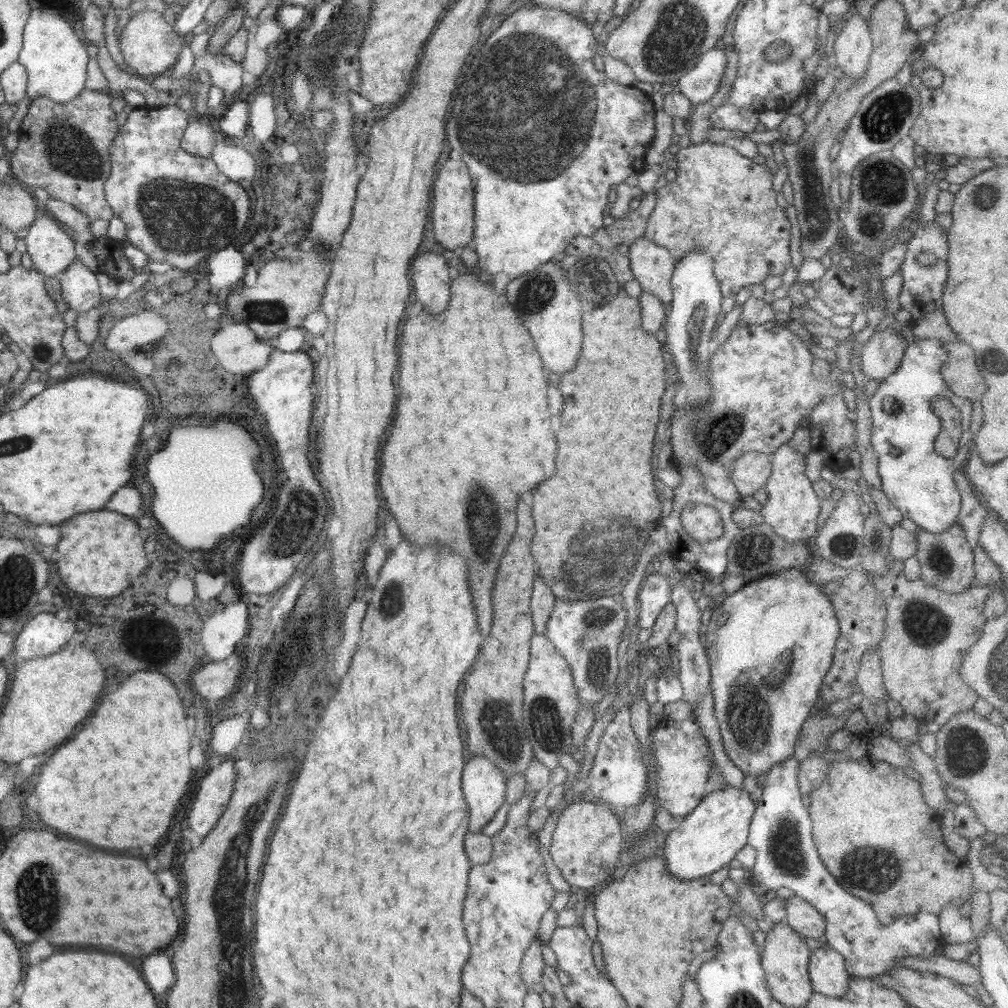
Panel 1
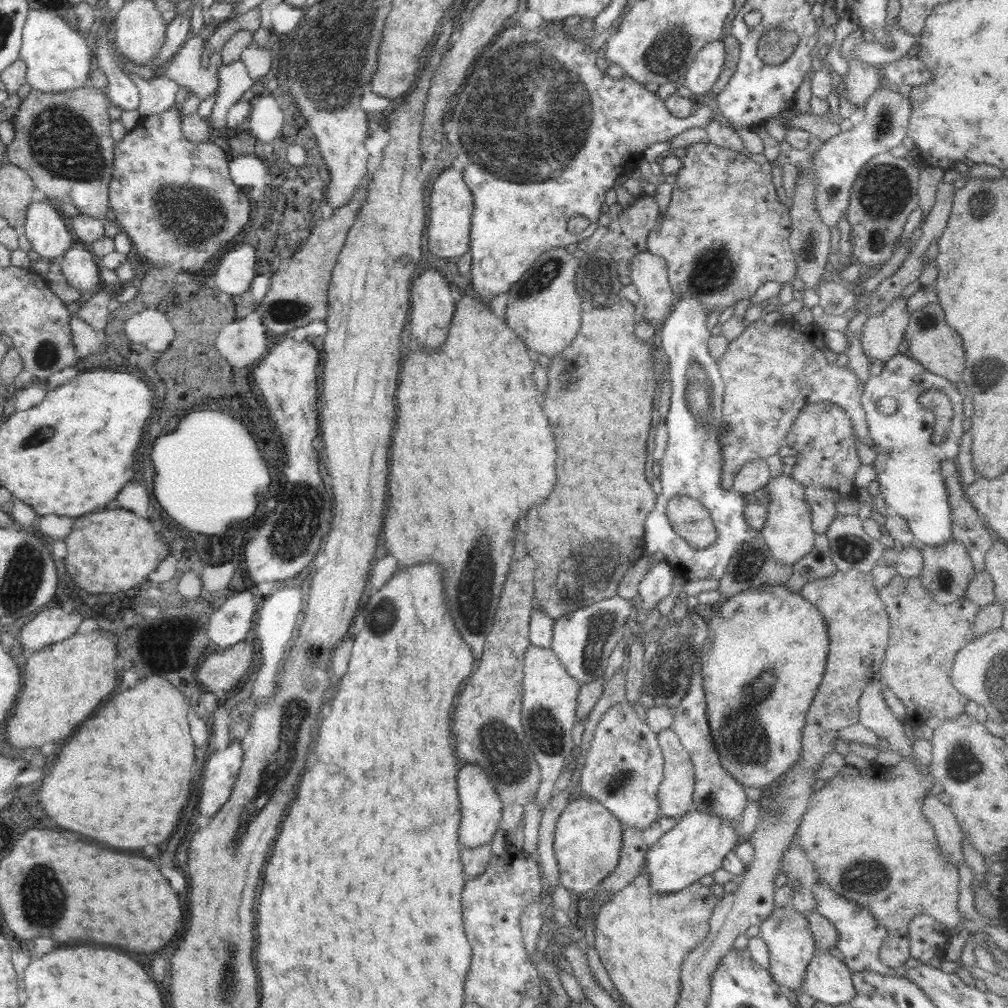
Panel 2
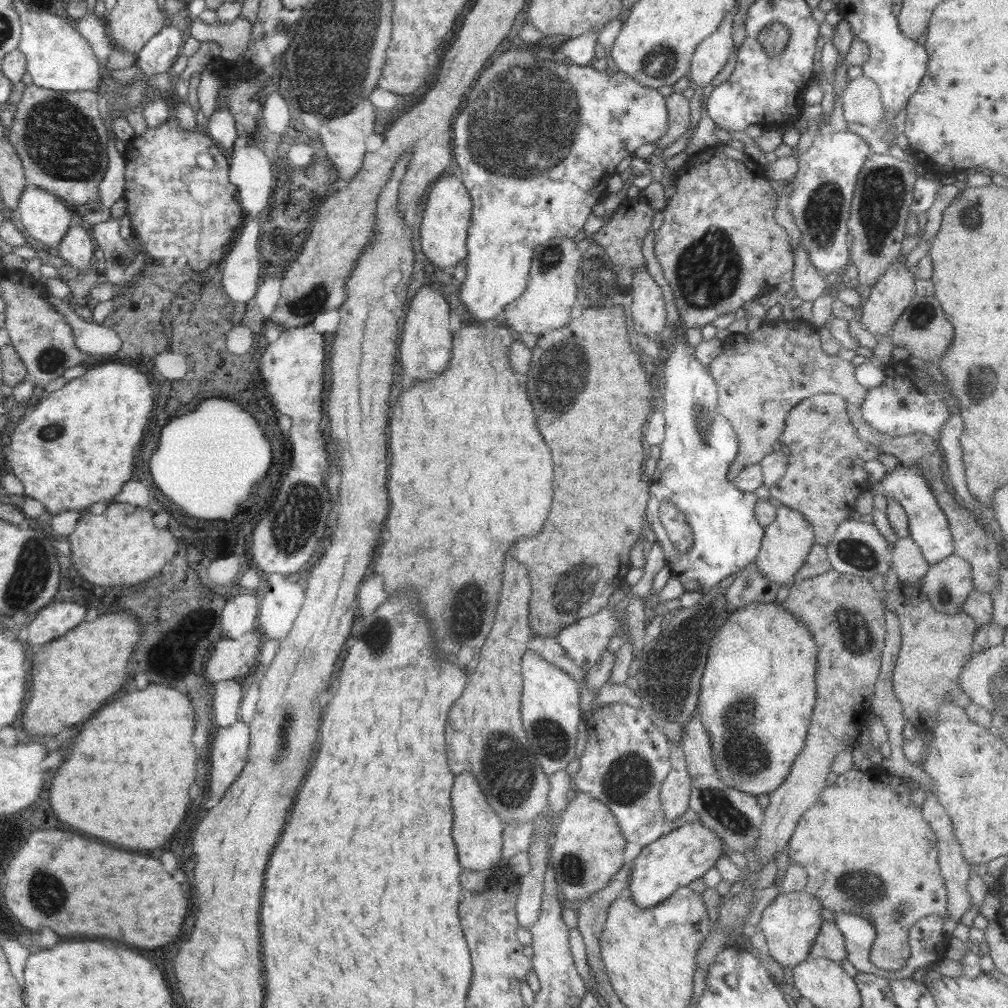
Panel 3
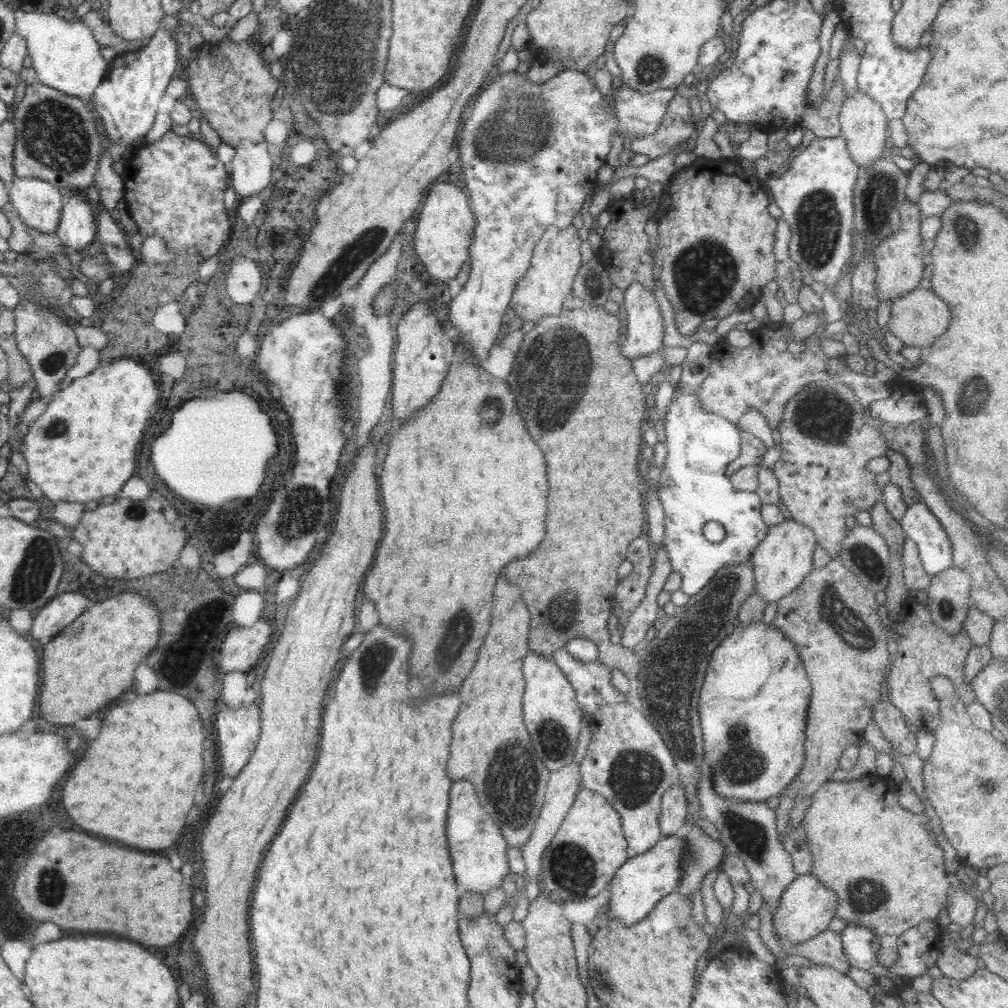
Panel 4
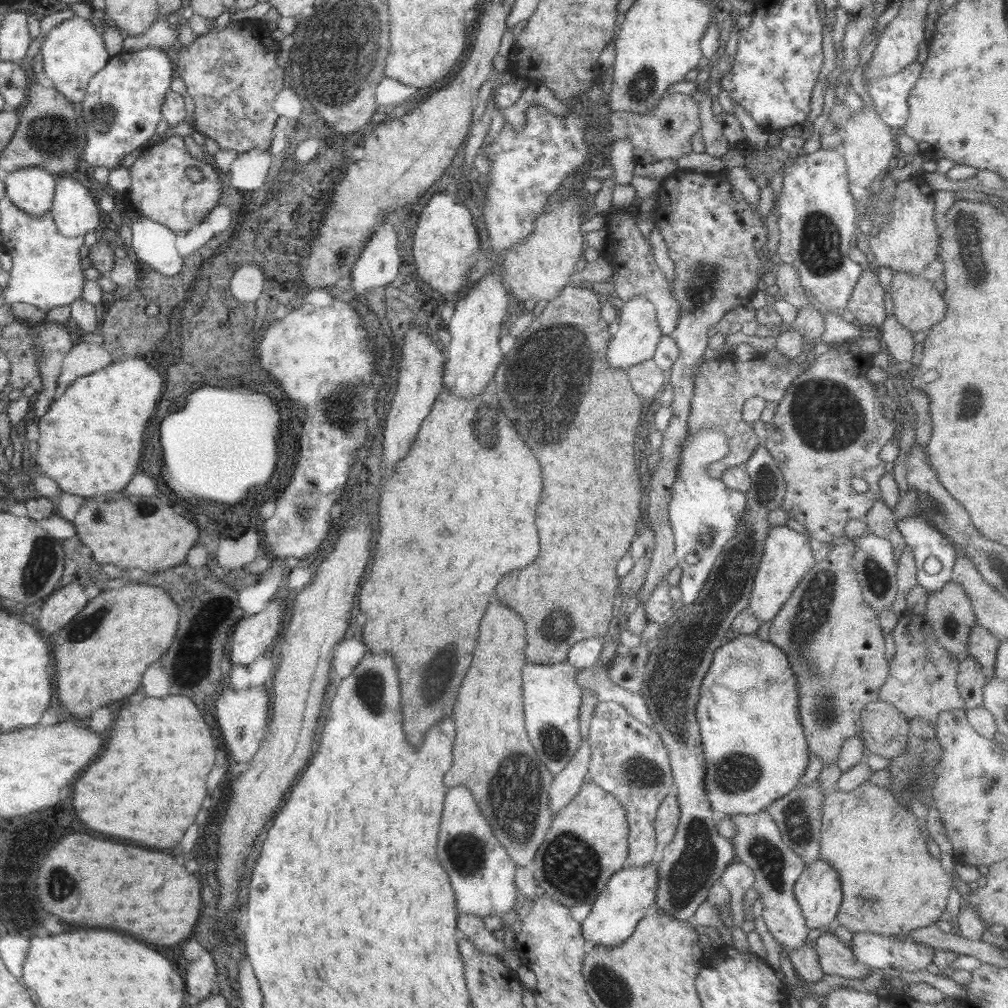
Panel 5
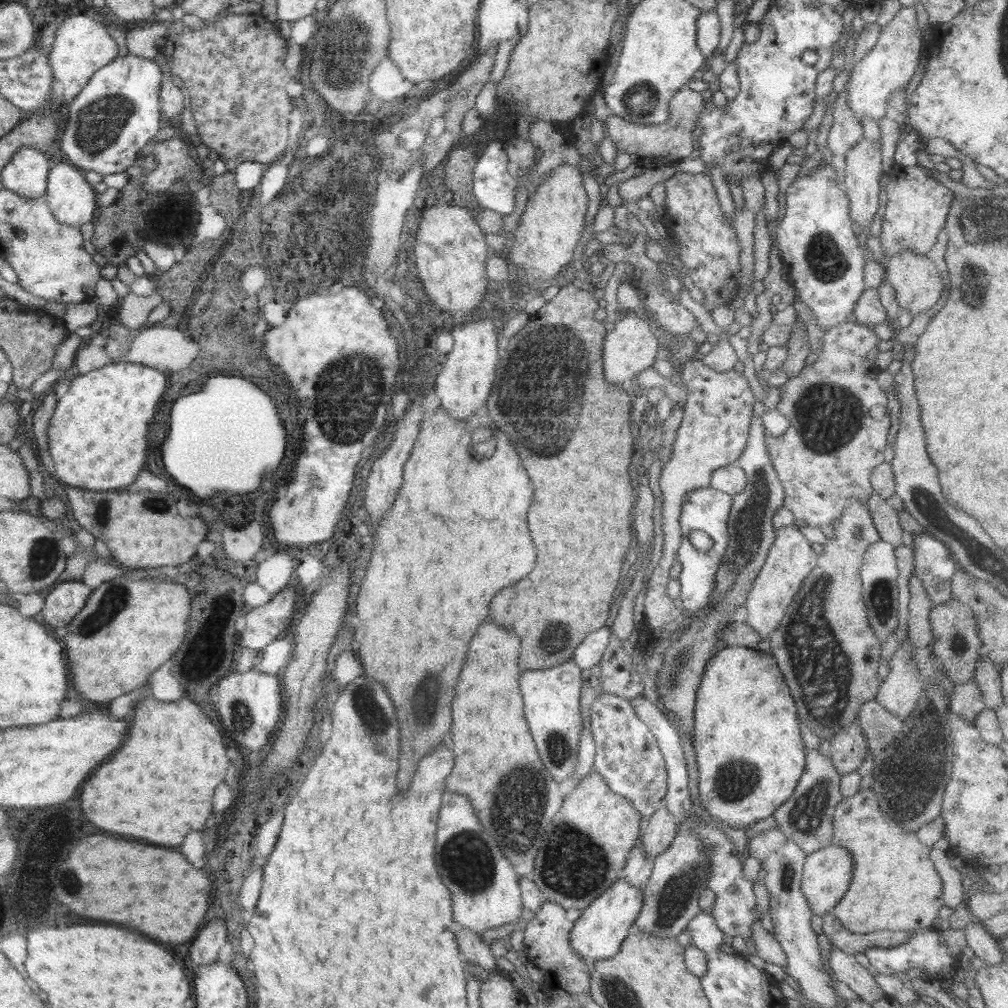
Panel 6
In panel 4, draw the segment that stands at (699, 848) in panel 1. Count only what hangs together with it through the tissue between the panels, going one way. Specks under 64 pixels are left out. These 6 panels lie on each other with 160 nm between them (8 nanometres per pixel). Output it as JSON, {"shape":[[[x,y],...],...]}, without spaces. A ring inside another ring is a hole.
{"shape":[[[663,835],[649,851],[644,854],[631,854],[629,859],[618,868],[605,893],[609,894],[606,923],[611,920],[622,922],[624,926],[640,923],[654,909],[654,906],[667,894],[677,892],[683,868],[685,840],[676,835]]]}

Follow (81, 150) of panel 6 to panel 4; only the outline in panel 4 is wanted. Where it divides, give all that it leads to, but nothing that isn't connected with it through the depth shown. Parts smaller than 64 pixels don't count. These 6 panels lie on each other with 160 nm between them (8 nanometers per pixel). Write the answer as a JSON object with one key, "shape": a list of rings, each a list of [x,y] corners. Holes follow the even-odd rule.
{"shape":[[[161,28],[138,51],[118,54],[113,58],[109,72],[94,91],[91,104],[100,114],[112,144],[132,148],[133,142],[152,128],[158,104],[170,79],[176,76],[174,70],[179,48],[176,41],[170,38],[170,33]]]}

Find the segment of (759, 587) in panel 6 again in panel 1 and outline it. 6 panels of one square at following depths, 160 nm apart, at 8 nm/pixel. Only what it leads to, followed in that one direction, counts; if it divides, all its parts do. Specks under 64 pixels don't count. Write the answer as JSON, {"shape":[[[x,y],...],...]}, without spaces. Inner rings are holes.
{"shape":[[[786,442],[772,454],[770,462],[771,475],[765,485],[768,500],[765,507],[763,506],[761,509],[764,523],[769,524],[773,531],[788,544],[797,544],[798,542],[809,544],[812,537],[819,532],[818,516],[820,516],[821,502],[804,472],[809,458],[794,452],[789,442]]]}

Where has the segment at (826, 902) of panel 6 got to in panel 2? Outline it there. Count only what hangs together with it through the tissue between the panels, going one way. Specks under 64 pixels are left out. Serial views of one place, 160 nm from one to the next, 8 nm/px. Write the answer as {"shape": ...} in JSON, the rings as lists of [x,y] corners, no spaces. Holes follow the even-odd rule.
{"shape":[[[776,907],[770,913],[770,917],[760,924],[759,936],[766,943],[770,954],[768,972],[772,979],[792,997],[801,992],[808,963],[817,954],[814,937],[804,914],[797,912],[793,907]]]}

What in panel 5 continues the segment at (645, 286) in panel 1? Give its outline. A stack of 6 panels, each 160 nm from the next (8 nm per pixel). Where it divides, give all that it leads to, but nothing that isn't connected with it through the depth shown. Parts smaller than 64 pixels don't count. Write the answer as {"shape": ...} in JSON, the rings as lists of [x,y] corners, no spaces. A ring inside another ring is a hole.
{"shape":[[[636,295],[623,301],[623,305],[617,312],[617,322],[612,328],[607,357],[612,368],[626,370],[630,365],[650,360],[655,355],[655,350],[663,334],[656,320],[655,306],[642,295]]]}

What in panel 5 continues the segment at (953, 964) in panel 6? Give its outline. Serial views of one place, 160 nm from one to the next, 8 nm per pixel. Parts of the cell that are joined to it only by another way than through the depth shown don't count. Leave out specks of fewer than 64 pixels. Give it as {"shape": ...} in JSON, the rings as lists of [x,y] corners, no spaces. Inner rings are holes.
{"shape":[[[858,932],[852,938],[852,953],[873,970],[892,973],[925,970],[934,958],[934,948],[873,933]]]}

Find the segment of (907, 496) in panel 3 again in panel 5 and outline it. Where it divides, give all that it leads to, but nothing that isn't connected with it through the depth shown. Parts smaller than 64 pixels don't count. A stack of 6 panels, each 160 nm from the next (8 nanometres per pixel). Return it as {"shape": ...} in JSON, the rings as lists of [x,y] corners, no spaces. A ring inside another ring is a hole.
{"shape":[[[920,515],[896,519],[895,523],[905,538],[905,543],[912,549],[918,584],[930,593],[939,591],[952,579],[958,549],[950,539]],[[930,556],[935,556],[942,563],[938,574],[924,571],[923,564]]]}

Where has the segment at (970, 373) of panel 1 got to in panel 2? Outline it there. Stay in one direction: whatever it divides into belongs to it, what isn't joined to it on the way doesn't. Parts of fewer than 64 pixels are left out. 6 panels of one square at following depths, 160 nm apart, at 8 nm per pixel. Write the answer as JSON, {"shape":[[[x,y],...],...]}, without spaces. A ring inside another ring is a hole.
{"shape":[[[940,303],[926,304],[924,308],[916,310],[914,314],[909,314],[905,340],[908,340],[908,345],[904,349],[905,355],[910,355],[916,359],[925,368],[925,372],[930,371],[934,375],[944,377],[954,385],[957,382],[963,381],[961,376],[965,369],[966,355],[962,344],[962,337],[945,321],[945,314]]]}

